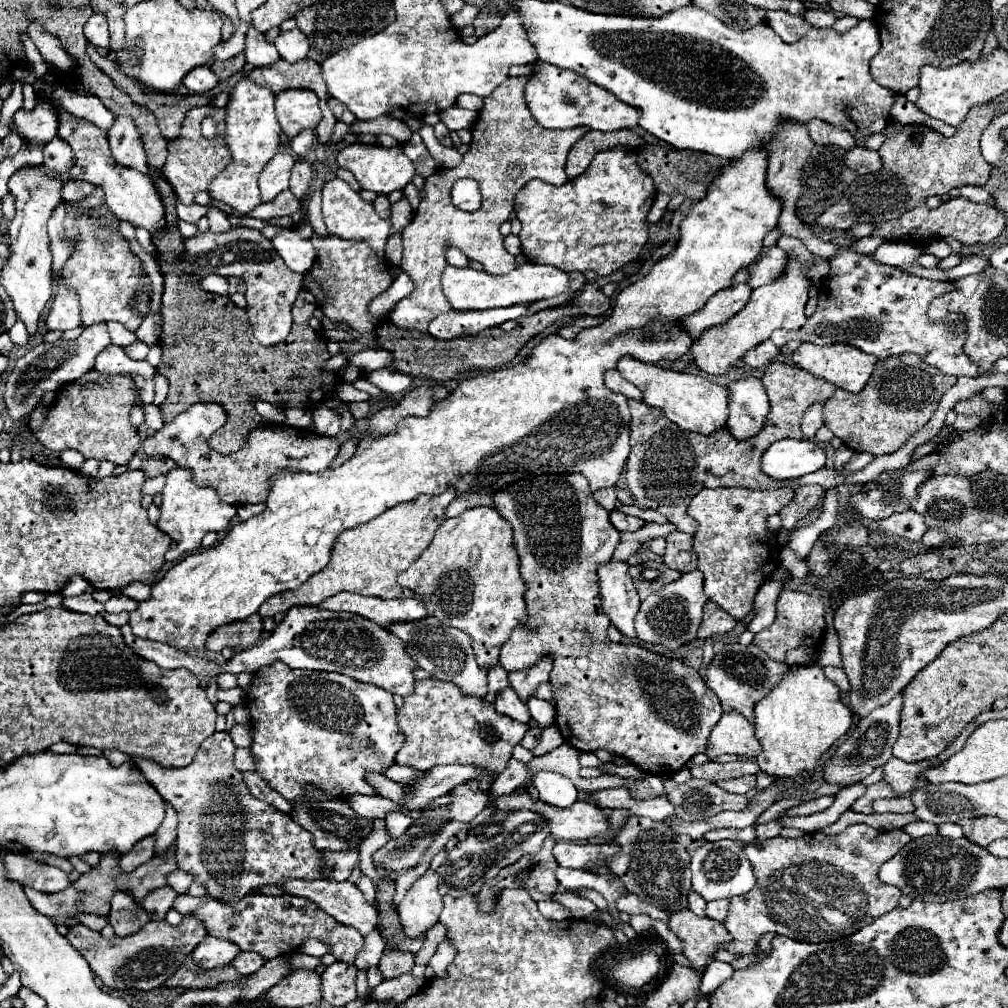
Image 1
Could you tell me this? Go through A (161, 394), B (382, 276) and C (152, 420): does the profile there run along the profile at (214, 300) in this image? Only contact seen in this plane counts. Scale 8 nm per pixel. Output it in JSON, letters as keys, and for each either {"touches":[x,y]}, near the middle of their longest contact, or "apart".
{"A":{"touches":[169,385]},"B":{"touches":[313,296]},"C":{"touches":[162,414]}}

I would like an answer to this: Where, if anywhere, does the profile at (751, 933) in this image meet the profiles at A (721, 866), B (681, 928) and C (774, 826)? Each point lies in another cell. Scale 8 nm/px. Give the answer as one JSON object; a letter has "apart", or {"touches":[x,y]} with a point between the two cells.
{"A":{"touches":[752,872]},"B":{"touches":[729,933]},"C":{"touches":[767,838]}}

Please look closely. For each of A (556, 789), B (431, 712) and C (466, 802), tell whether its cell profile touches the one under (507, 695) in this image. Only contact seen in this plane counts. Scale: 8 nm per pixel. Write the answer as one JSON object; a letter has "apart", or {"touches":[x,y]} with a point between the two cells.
{"A":"apart","B":{"touches":[509,715]},"C":"apart"}

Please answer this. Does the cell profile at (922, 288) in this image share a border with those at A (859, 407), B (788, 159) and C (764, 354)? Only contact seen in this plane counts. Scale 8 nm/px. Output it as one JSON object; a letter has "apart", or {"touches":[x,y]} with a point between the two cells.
{"A":{"touches":[921,359]},"B":{"touches":[836,244]},"C":{"touches":[774,344]}}

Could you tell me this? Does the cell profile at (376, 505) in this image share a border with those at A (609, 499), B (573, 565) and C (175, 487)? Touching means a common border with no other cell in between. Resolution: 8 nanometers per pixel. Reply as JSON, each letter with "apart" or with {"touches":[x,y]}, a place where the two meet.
{"A":{"touches":[603,487]},"B":{"touches":[548,473]},"C":{"touches":[229,528]}}

